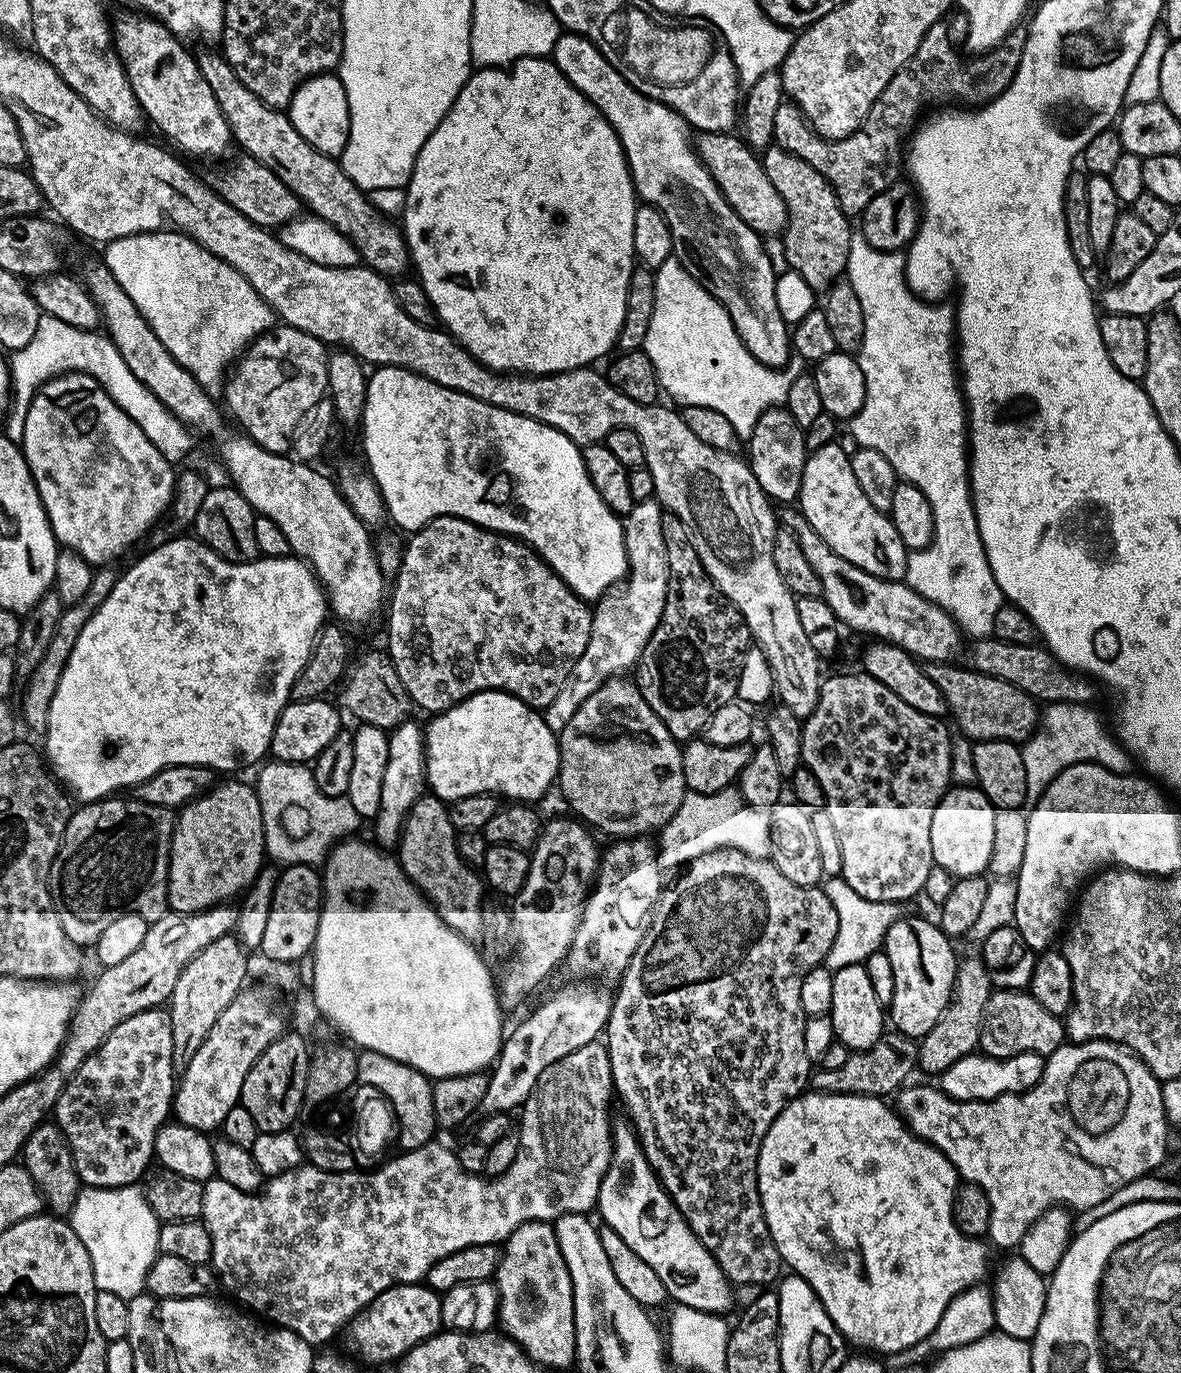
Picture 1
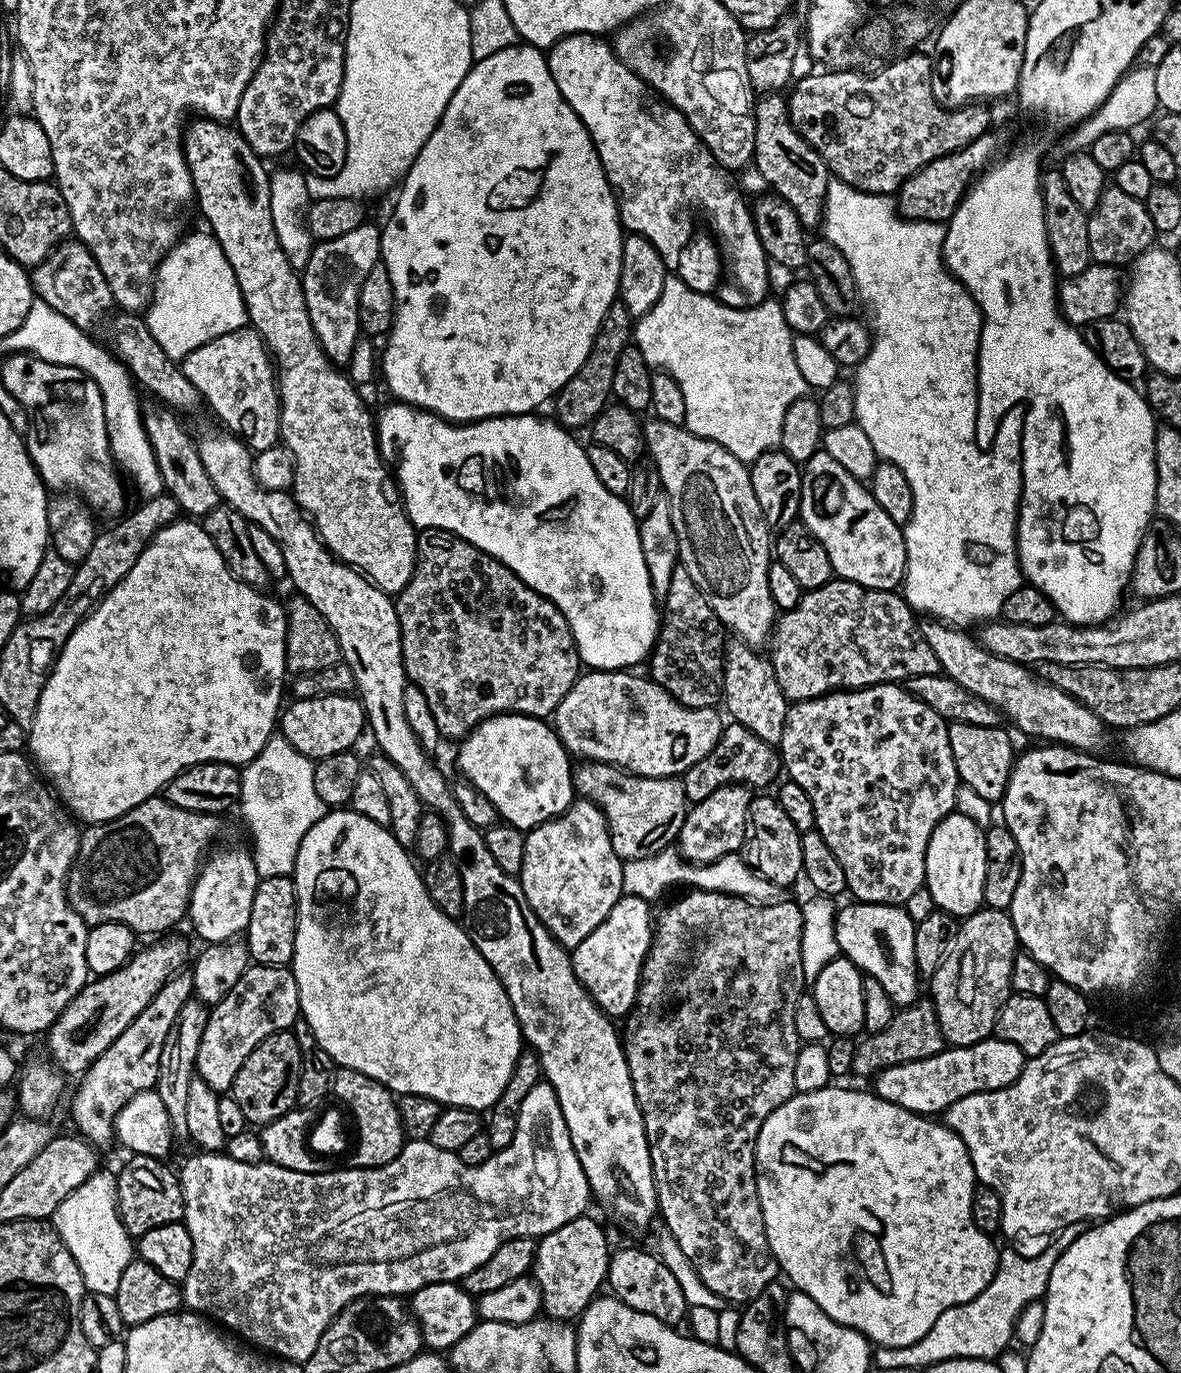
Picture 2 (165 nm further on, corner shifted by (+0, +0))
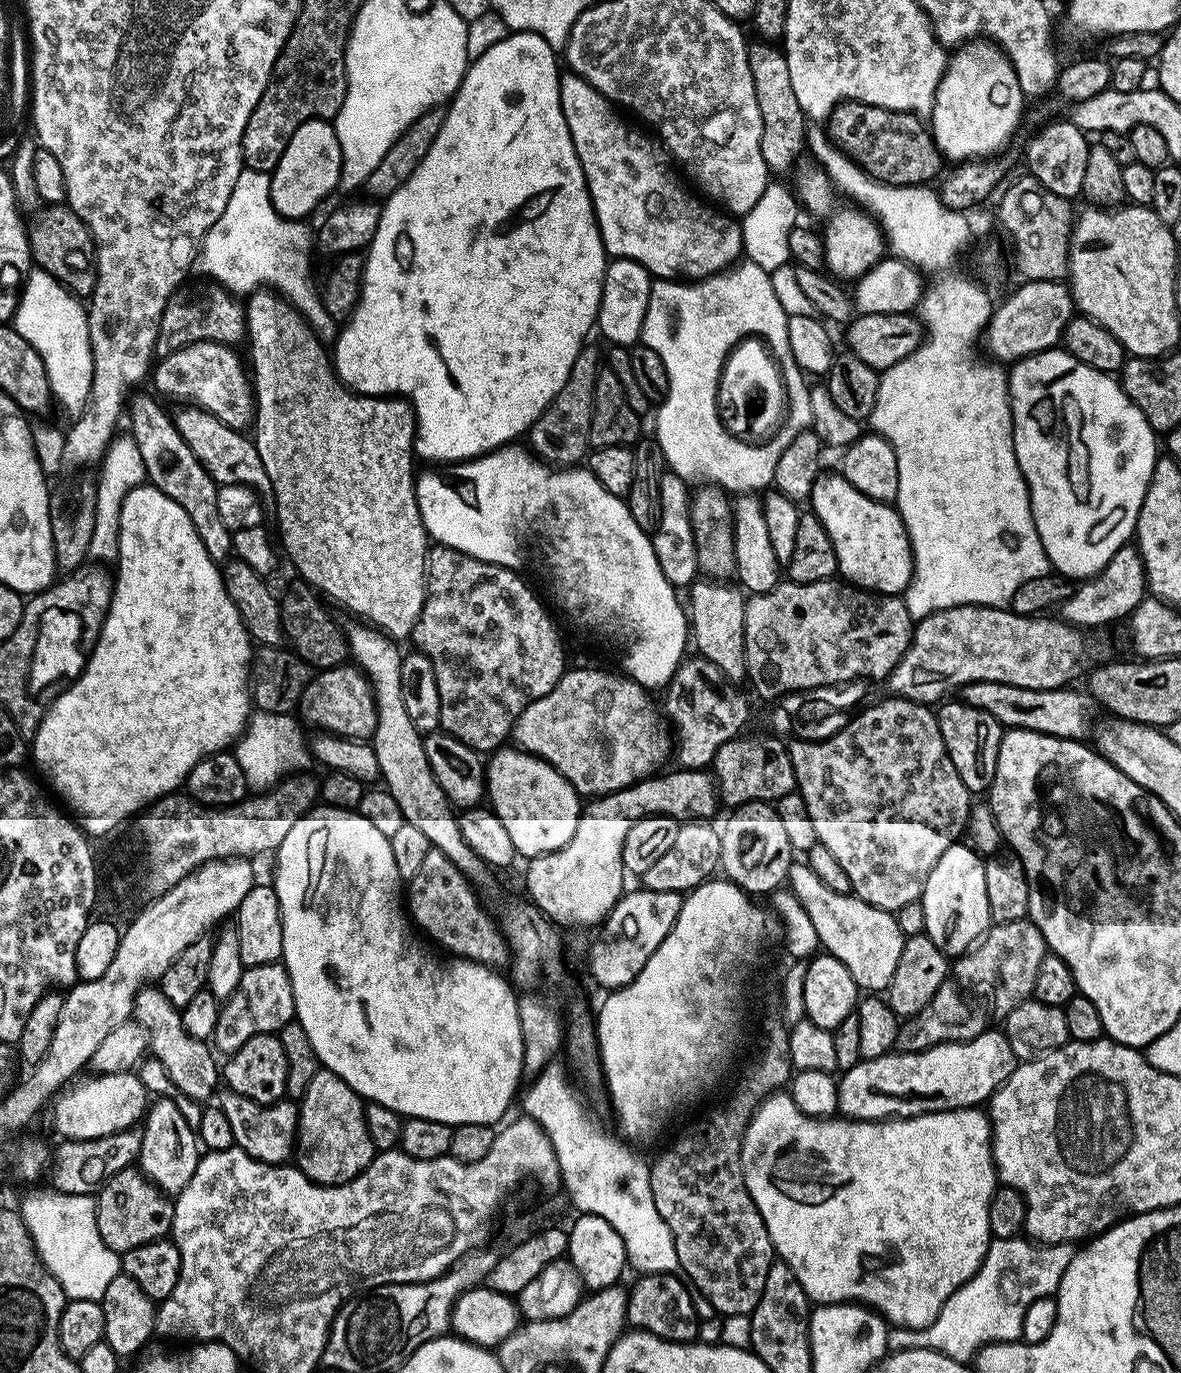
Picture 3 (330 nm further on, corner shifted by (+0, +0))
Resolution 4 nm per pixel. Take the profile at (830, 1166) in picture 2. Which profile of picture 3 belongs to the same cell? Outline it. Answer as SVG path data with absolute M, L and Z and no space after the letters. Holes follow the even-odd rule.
M781 1090L760 1101L759 1108L753 1112L748 1129L744 1131L744 1144L740 1147L740 1166L744 1169L744 1184L762 1214L762 1222L766 1222L775 1255L794 1270L809 1301L817 1305L855 1302L880 1313L889 1325L897 1328L925 1328L938 1318L938 1310L942 1310L946 1298L980 1269L980 1263L988 1253L992 1236L990 1198L997 1190L998 1177L992 1157L992 1122L987 1111L979 1107L952 1108L948 1112L928 1112L925 1116L890 1120L821 1118L802 1114L802 1110L794 1106L791 1095Z

